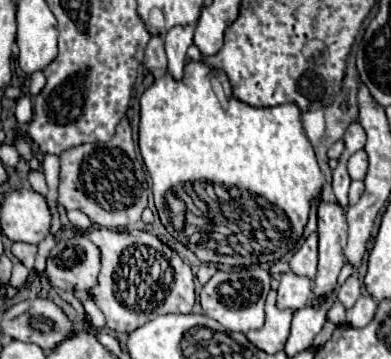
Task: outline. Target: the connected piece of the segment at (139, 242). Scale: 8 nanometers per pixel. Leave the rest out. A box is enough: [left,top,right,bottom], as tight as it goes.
[61,228,195,334]

